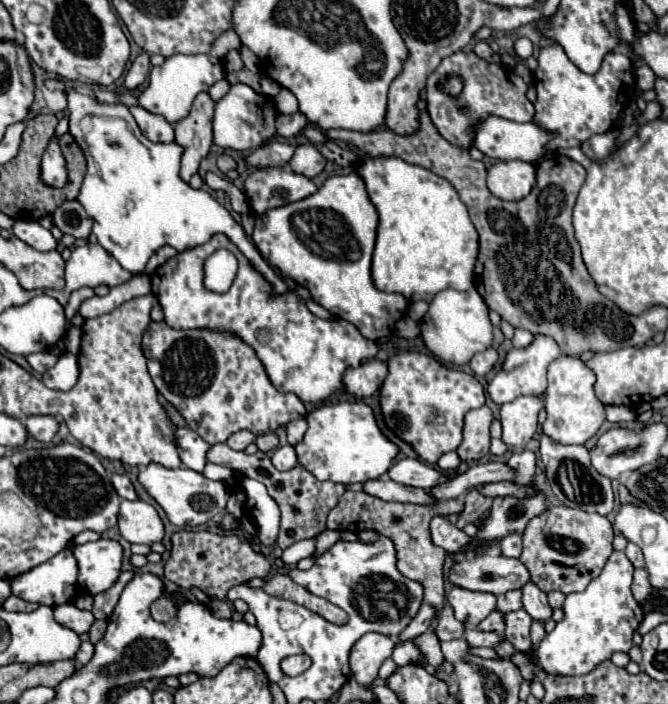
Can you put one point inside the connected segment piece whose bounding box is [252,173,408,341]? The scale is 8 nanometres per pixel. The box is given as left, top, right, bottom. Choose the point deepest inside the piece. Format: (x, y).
(324, 242)

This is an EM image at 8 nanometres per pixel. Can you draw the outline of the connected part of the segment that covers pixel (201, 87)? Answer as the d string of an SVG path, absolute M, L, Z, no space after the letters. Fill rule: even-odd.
M172 55L158 67L152 67L148 87L144 87L142 95L138 97L138 105L154 115L162 115L168 123L178 123L190 113L192 101L198 93L208 91L216 81L224 79L224 65L220 59L210 55Z

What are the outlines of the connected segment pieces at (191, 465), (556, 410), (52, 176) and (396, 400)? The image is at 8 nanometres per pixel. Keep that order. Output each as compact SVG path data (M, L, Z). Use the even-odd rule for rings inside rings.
M178 427L176 437L178 437L178 453L182 463L192 471L202 473L204 465L208 463L206 451L210 451L210 445L198 433L184 427Z
M558 357L548 367L548 389L546 389L546 421L542 433L562 445L586 443L604 423L604 405L594 395L594 373L576 357Z
M53 136L44 155L42 155L42 163L40 163L40 179L42 183L50 185L50 187L62 188L67 183L67 176L63 174L63 167L66 167L66 161L62 157L60 145L57 139Z
M398 353L388 361L388 375L380 387L380 407L386 427L406 441L428 465L434 465L444 453L456 451L462 443L464 415L470 409L482 407L484 387L474 375L458 369L450 369L424 353ZM438 415L444 415L444 423L434 423Z

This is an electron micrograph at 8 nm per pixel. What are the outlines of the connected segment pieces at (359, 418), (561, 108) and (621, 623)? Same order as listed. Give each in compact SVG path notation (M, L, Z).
M342 401L336 405L322 405L310 411L306 421L308 431L294 449L298 463L316 479L352 485L378 479L392 467L398 447L380 433L372 409L366 403Z
M554 43L540 51L534 79L538 91L538 101L534 103L534 121L556 133L556 139L548 145L550 153L546 157L550 157L558 149L580 147L592 135L606 133L616 125L628 91L632 95L634 89L634 65L626 53L614 51L604 57L604 63L596 75L586 75L566 57L564 49Z
M614 551L610 555L610 559L606 561L602 573L596 579L592 579L584 591L570 593L566 597L566 603L562 607L564 609L564 619L560 623L556 623L554 631L548 633L542 639L542 643L538 647L538 653L536 653L538 665L548 675L586 675L592 669L596 669L602 661L610 659L612 653L616 653L616 651L626 651L628 653L628 649L634 645L632 635L638 629L640 621L644 619L644 609L642 609L640 603L634 601L632 591L630 591L632 573L634 573L634 567L628 561L628 557L622 551Z

